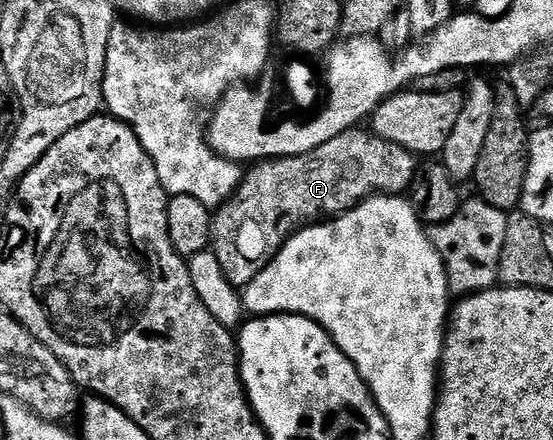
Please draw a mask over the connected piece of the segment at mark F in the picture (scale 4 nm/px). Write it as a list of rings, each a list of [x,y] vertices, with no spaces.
[[[364,127],[342,131],[342,135],[334,135],[330,143],[322,143],[322,147],[314,147],[314,151],[306,155],[278,157],[253,164],[249,168],[252,170],[243,174],[231,199],[215,210],[212,219],[211,252],[216,254],[218,263],[222,263],[222,271],[226,271],[226,279],[230,284],[237,287],[249,285],[295,233],[321,219],[331,219],[348,213],[369,197],[399,197],[407,194],[411,190],[413,179],[416,178],[417,168],[417,154],[406,151],[406,147],[398,147],[398,143],[382,139]]]

